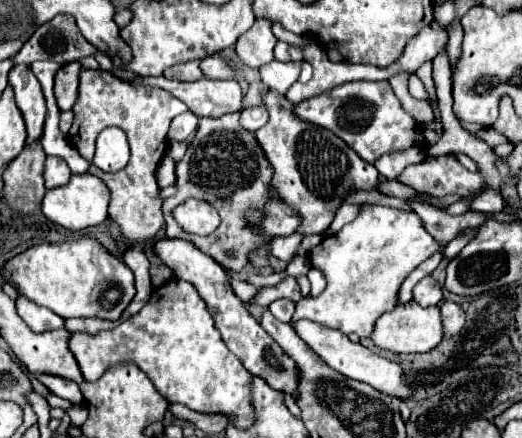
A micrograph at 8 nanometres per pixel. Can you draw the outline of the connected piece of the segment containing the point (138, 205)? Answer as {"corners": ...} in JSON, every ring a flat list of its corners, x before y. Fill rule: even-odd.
{"corners":[[82,69,80,71,80,85,78,85,78,99,72,107,74,123,68,133,68,141,78,149,78,153,92,161,94,157,94,141,96,135,104,127,120,127,128,135,130,143,130,161,124,169,116,173,108,173,98,169,96,165,90,167,90,173,100,177,106,187,110,189,110,205,108,205,108,217,120,225,122,237,128,241,128,249,124,251,122,259,132,269,136,277,136,295,132,303,126,307,118,323,130,319,136,315,146,301,150,299,152,285,150,285,150,263,146,257,146,245,156,237,156,233,164,227,162,219,162,199,160,199,160,187,156,183,156,167,160,159,166,153,166,133,170,127,170,121,184,113,188,107,170,95,164,89,150,87,150,85,130,85,114,77,110,71,104,69],[140,297,140,299,138,299]]}

